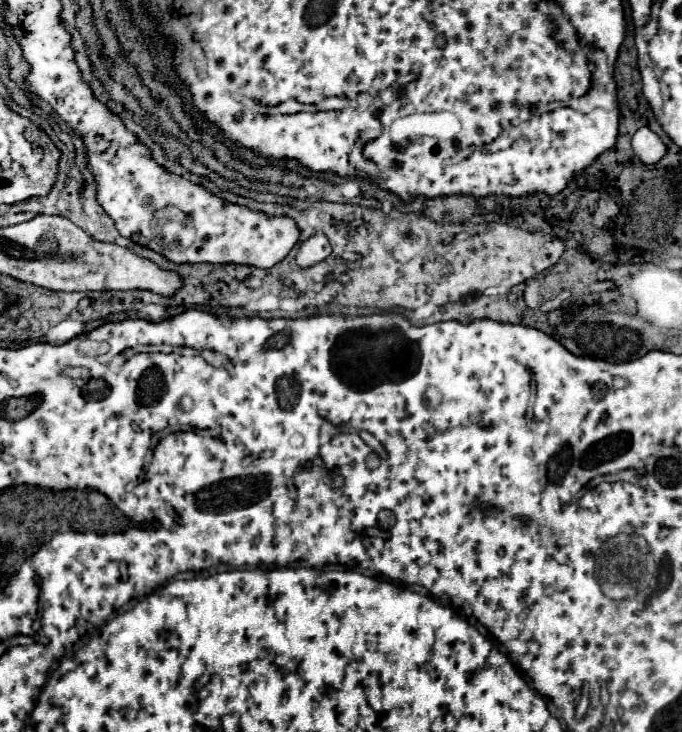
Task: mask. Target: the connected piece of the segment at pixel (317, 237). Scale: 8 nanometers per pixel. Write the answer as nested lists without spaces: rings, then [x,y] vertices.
[[[314,234],[312,238],[308,238],[306,242],[300,244],[298,254],[296,254],[296,264],[300,268],[310,268],[320,264],[322,260],[326,260],[330,256],[332,248],[328,244],[328,238],[324,234]]]

